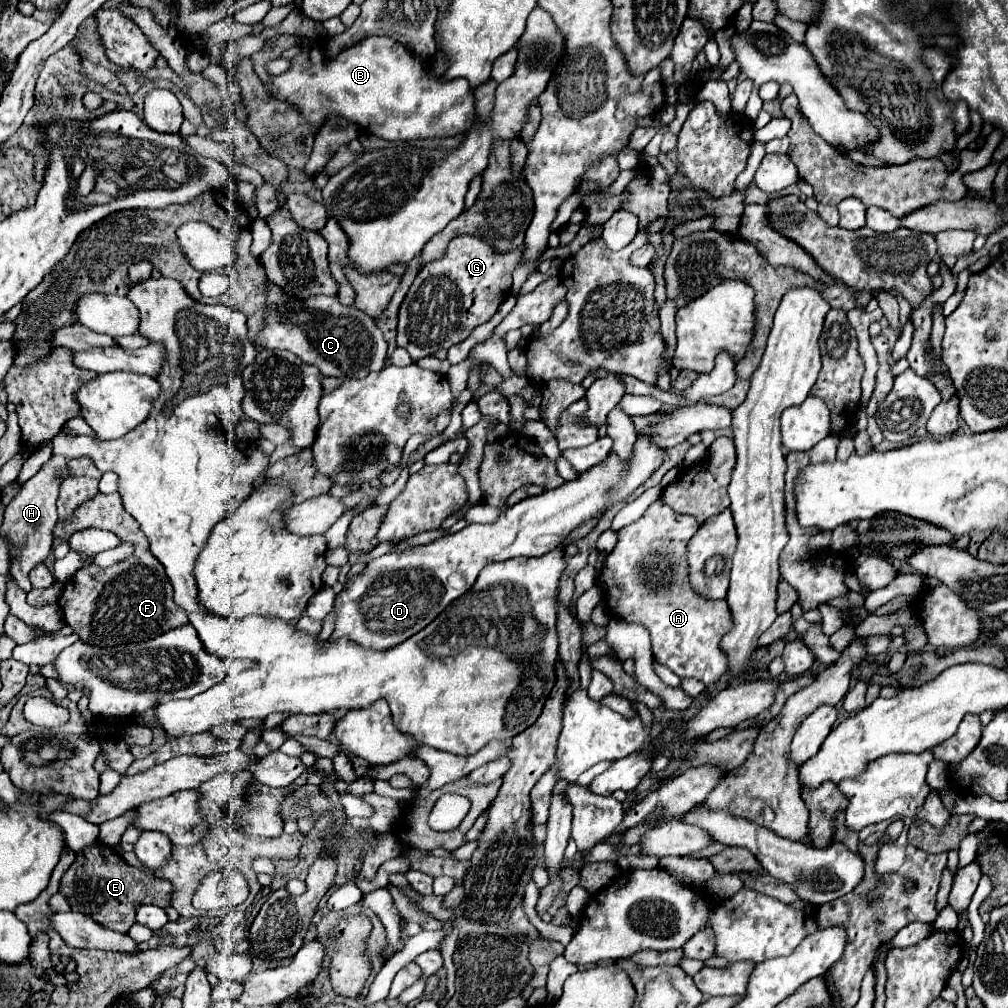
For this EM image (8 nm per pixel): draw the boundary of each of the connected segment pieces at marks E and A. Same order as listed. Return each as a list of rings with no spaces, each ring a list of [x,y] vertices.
[[[96,841],[80,851],[76,851],[76,859],[70,869],[62,875],[60,893],[68,899],[70,909],[84,911],[100,925],[126,933],[134,923],[134,911],[140,905],[158,905],[168,907],[172,887],[164,883],[164,879],[152,879],[144,875],[136,867],[128,865],[114,847],[102,847],[102,841]]]
[[[656,499],[636,523],[630,523],[618,531],[618,545],[606,557],[606,573],[602,575],[602,579],[606,583],[604,601],[608,605],[610,617],[618,617],[626,623],[644,625],[650,631],[652,653],[658,663],[670,667],[682,679],[694,677],[704,685],[712,685],[728,669],[726,653],[722,651],[720,641],[732,629],[732,615],[726,601],[704,601],[688,587],[686,545],[690,537],[698,531],[698,527],[700,523],[692,515],[680,515],[672,511],[662,499]]]

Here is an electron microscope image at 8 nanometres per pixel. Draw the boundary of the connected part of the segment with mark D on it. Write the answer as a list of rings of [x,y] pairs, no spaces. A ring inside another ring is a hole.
[[[638,435],[636,451],[628,463],[622,463],[610,453],[600,467],[592,467],[592,471],[578,475],[578,481],[566,481],[558,489],[528,497],[514,507],[508,507],[494,523],[472,523],[462,531],[444,535],[432,543],[414,545],[402,553],[388,553],[368,561],[364,571],[354,575],[336,597],[332,641],[348,637],[362,647],[376,651],[400,645],[432,623],[454,599],[464,595],[488,563],[512,557],[540,557],[558,547],[568,537],[568,531],[576,529],[586,519],[596,517],[600,509],[624,501],[660,467],[662,455],[664,451],[660,447],[650,443],[644,435]]]

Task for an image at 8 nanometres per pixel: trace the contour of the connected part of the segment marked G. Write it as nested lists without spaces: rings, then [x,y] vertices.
[[[474,235],[454,237],[444,257],[426,263],[414,279],[398,315],[398,347],[404,347],[412,361],[418,361],[462,343],[474,327],[490,321],[510,293],[512,271],[522,263],[524,249],[520,245],[508,253],[498,253]]]

